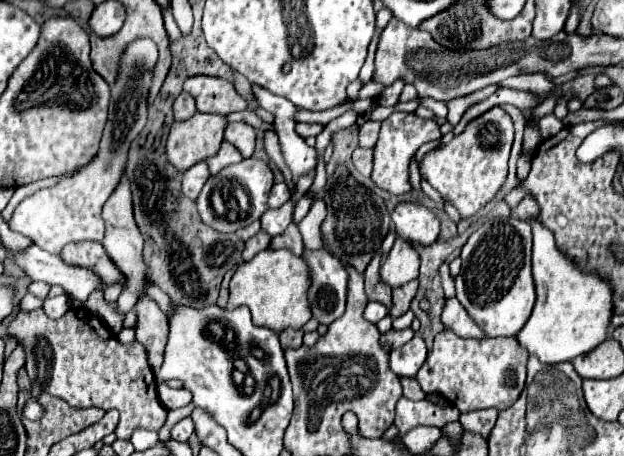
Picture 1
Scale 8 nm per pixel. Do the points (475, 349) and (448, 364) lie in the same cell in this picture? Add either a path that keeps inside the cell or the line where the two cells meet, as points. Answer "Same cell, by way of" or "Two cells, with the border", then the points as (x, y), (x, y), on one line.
Same cell, by way of (468, 354)

